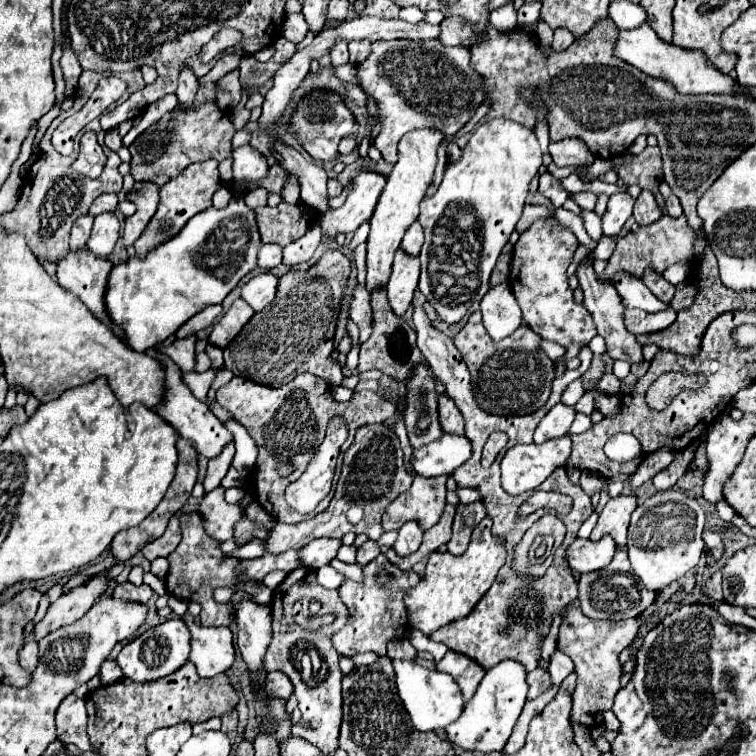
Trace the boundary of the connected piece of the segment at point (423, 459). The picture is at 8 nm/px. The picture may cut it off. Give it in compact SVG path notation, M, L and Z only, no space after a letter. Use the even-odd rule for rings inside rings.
M445 433L437 441L413 449L413 473L421 477L449 475L471 457L469 441L463 435Z

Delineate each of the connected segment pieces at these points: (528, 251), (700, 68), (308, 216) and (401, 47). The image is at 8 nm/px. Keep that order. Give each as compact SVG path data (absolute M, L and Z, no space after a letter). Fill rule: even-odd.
M553 215L547 219L537 219L527 231L521 233L519 241L515 243L509 271L509 285L523 311L523 319L543 339L563 345L567 351L565 359L577 357L581 347L585 347L597 335L589 311L583 305L575 303L573 291L569 289L567 267L571 265L577 247L579 241L573 235L573 231L561 225ZM567 241L569 241L569 253L567 253Z
M643 23L641 27L635 27L635 29L627 29L627 31L619 29L613 55L623 59L629 65L641 69L643 73L647 73L651 77L661 77L665 81L671 81L679 93L691 93L691 95L729 93L729 95L733 95L733 87L737 85L735 79L731 79L729 75L717 73L717 69L713 69L713 65L705 63L705 57L701 57L701 53L677 49L677 47L661 41L653 33L653 29L649 29L647 23Z
M279 203L277 207L257 207L257 225L263 243L277 243L281 247L297 241L307 233L317 217L315 209L305 205L289 205Z
M397 39L397 41L375 41L371 49L373 51L369 59L357 65L357 71L363 89L367 93L373 93L373 97L377 97L377 105L381 105L381 113L385 113L385 125L381 137L377 137L375 141L375 147L381 151L383 159L391 165L397 163L397 145L405 133L427 127L427 129L441 131L445 135L445 141L451 141L455 133L473 117L477 107L487 99L481 75L469 65L471 51L467 47L445 47L437 39L429 39L429 41Z

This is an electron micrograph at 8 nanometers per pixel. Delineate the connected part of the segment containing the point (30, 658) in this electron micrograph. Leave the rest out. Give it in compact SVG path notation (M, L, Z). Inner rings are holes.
M29 641L25 649L21 651L21 667L25 671L33 671L39 663L39 651L37 651L37 641Z

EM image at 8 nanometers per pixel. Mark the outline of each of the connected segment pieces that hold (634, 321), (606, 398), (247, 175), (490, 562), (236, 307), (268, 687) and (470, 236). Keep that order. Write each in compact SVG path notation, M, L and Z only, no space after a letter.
M625 309L623 319L625 319L625 327L633 333L633 335L643 335L643 333L657 333L667 329L673 321L675 321L677 313L673 309L661 311L661 313L645 313L641 309Z
M599 395L597 399L595 399L595 407L607 417L611 417L613 413L617 413L617 407L619 407L619 399L617 397L613 397L613 395Z
M251 145L233 149L233 181L259 181L265 177L267 159Z
M483 519L473 529L471 543L461 557L433 551L429 555L425 575L421 577L421 581L413 589L405 591L405 607L407 607L409 625L413 629L419 629L425 635L431 635L443 625L467 617L477 605L477 601L489 591L489 585L493 585L497 571L501 569L503 563L505 563L505 549L491 535L491 519Z
M235 299L231 309L223 315L223 319L219 319L215 325L213 325L213 331L207 339L209 345L215 345L215 347L221 347L225 349L225 345L229 345L229 341L243 329L243 325L253 317L253 309L249 309L249 305L245 305L245 301L241 299Z
M269 673L269 677L265 679L265 691L269 697L275 697L275 699L283 699L283 701L289 701L291 693L293 693L293 685L291 681L283 675L283 673Z
M491 119L477 127L471 141L467 143L461 161L447 165L443 183L439 185L433 197L425 197L421 201L419 223L425 229L425 243L421 249L421 277L419 291L425 299L435 307L437 315L449 323L457 325L471 303L479 301L489 291L489 277L497 263L497 257L509 235L515 229L515 223L521 217L525 197L529 191L529 181L541 167L541 149L533 129L525 129L509 119Z

